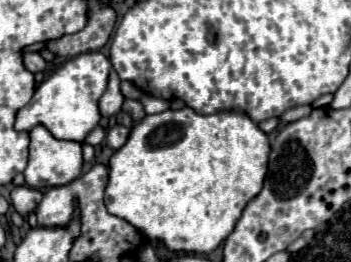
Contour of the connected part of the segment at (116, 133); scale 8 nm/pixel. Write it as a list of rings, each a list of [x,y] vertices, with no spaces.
[[[113,125],[109,131],[107,131],[107,145],[111,147],[111,149],[121,149],[123,145],[125,145],[125,141],[127,141],[127,137],[129,137],[129,129],[127,127],[123,127],[123,125]]]

